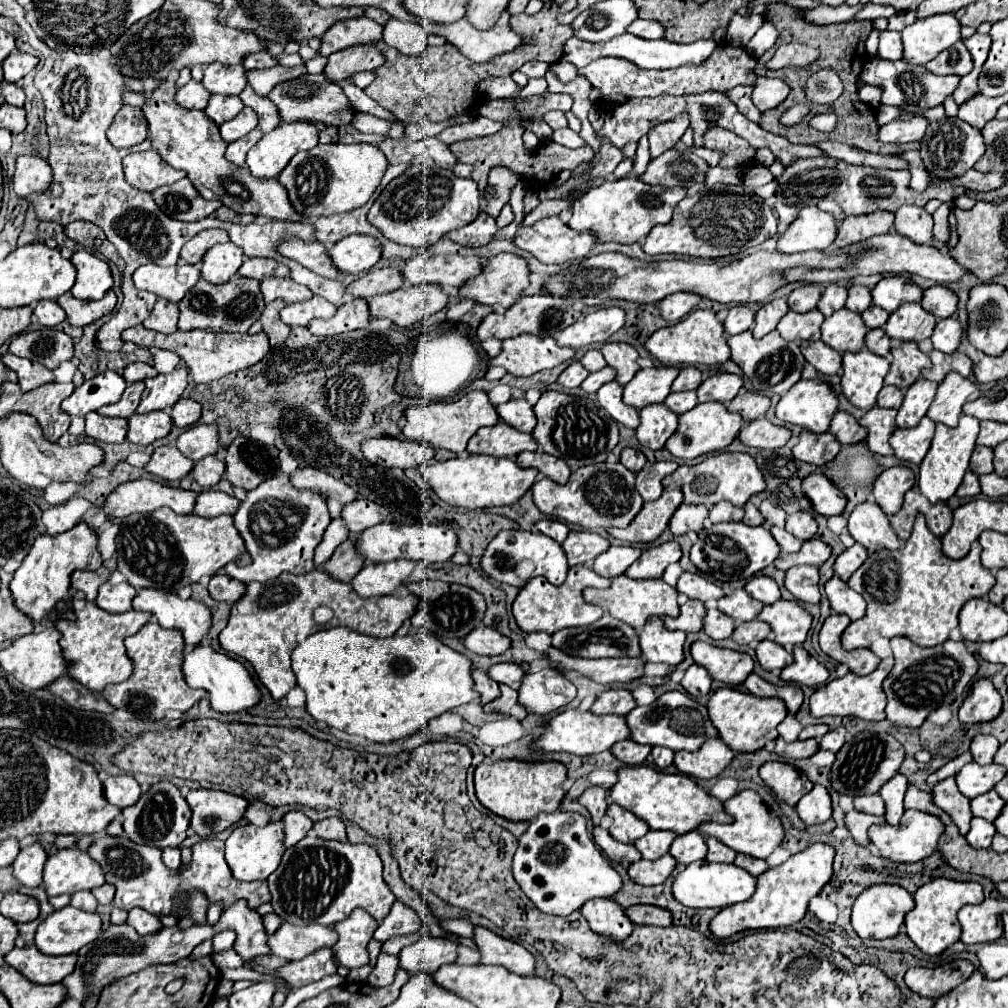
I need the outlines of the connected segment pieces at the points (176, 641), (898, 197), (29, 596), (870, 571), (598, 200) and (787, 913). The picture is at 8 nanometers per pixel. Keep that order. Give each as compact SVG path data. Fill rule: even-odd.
M148 622L140 632L134 636L128 636L124 640L128 658L134 664L134 672L126 682L110 684L104 688L104 698L114 708L126 708L128 712L136 714L142 720L162 720L164 710L178 710L186 712L192 708L202 696L206 696L204 690L194 690L184 682L182 676L182 652L184 652L184 638L180 630L166 630L158 622Z
M828 156L820 158L808 158L798 160L798 164L792 164L784 170L784 174L778 178L780 186L776 190L776 212L782 224L792 224L798 216L798 212L806 206L818 204L820 198L828 198L840 204L846 216L858 216L868 214L874 210L892 210L896 212L904 204L916 204L924 206L930 198L938 198L942 202L952 200L954 196L960 196L966 188L958 188L952 184L930 184L930 190L924 194L910 188L910 172L908 170L876 170L870 166L850 166L842 160L834 160Z
M80 522L62 534L42 534L34 540L22 566L14 572L10 590L16 606L28 614L34 622L48 618L54 620L56 602L68 600L70 574L74 570L96 570L102 566L102 554L98 550L98 532L88 522Z
M918 514L916 522L914 522L912 536L904 544L904 548L900 548L900 550L880 550L876 554L870 554L868 560L848 580L850 588L856 590L858 594L862 594L862 598L868 602L868 608L866 608L866 614L860 620L854 620L844 630L842 646L846 650L854 650L854 648L860 648L860 646L870 646L876 634L884 636L884 638L906 636L918 646L942 644L944 640L948 640L950 630L954 626L958 626L958 612L960 612L960 608L972 598L986 596L988 590L996 582L994 574L988 568L982 566L980 554L982 554L982 546L978 542L974 542L972 550L970 550L970 554L966 558L960 558L960 560L948 558L942 552L942 548L940 548L940 538L936 538L928 530L928 526L924 522L924 516Z
M628 176L620 180L604 180L600 186L586 190L580 198L572 204L572 218L568 222L574 230L594 230L600 242L620 242L620 244L634 244L648 236L648 232L656 224L666 224L672 220L672 212L678 202L686 198L686 188L664 188L664 186L650 186L642 180Z
M812 844L804 852L790 856L784 864L768 868L762 876L758 876L754 896L742 904L722 908L710 922L710 930L718 938L726 938L742 930L766 930L766 928L774 930L774 928L788 928L800 922L808 912L810 900L818 896L820 890L830 882L834 874L832 870L834 854L836 854L834 848L828 844Z

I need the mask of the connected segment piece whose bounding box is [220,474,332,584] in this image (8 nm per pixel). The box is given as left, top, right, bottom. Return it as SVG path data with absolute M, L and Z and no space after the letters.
M286 474L264 480L260 486L248 492L246 500L240 502L240 508L234 514L234 526L238 530L246 530L246 550L252 556L252 564L246 568L226 564L226 568L222 568L220 572L244 584L250 584L254 580L266 582L280 576L282 572L312 572L314 548L320 544L330 520L332 518L328 514L324 496L316 496L316 492L310 490L294 488Z

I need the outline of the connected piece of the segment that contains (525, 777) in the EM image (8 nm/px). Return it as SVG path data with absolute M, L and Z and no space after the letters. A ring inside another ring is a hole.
M498 760L480 762L474 772L474 786L478 800L494 814L508 820L532 820L538 812L554 812L566 794L562 784L568 768L560 762L526 762L526 760Z

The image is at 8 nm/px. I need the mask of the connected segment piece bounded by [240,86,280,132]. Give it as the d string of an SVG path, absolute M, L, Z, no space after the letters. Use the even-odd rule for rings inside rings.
M246 86L246 88L242 90L240 98L242 98L244 106L250 106L252 110L256 110L258 120L260 120L258 128L260 128L262 132L270 132L270 130L274 130L274 128L280 124L278 108L276 108L276 104L272 104L272 100L268 100L268 96L260 96L260 94L254 92L254 88Z

